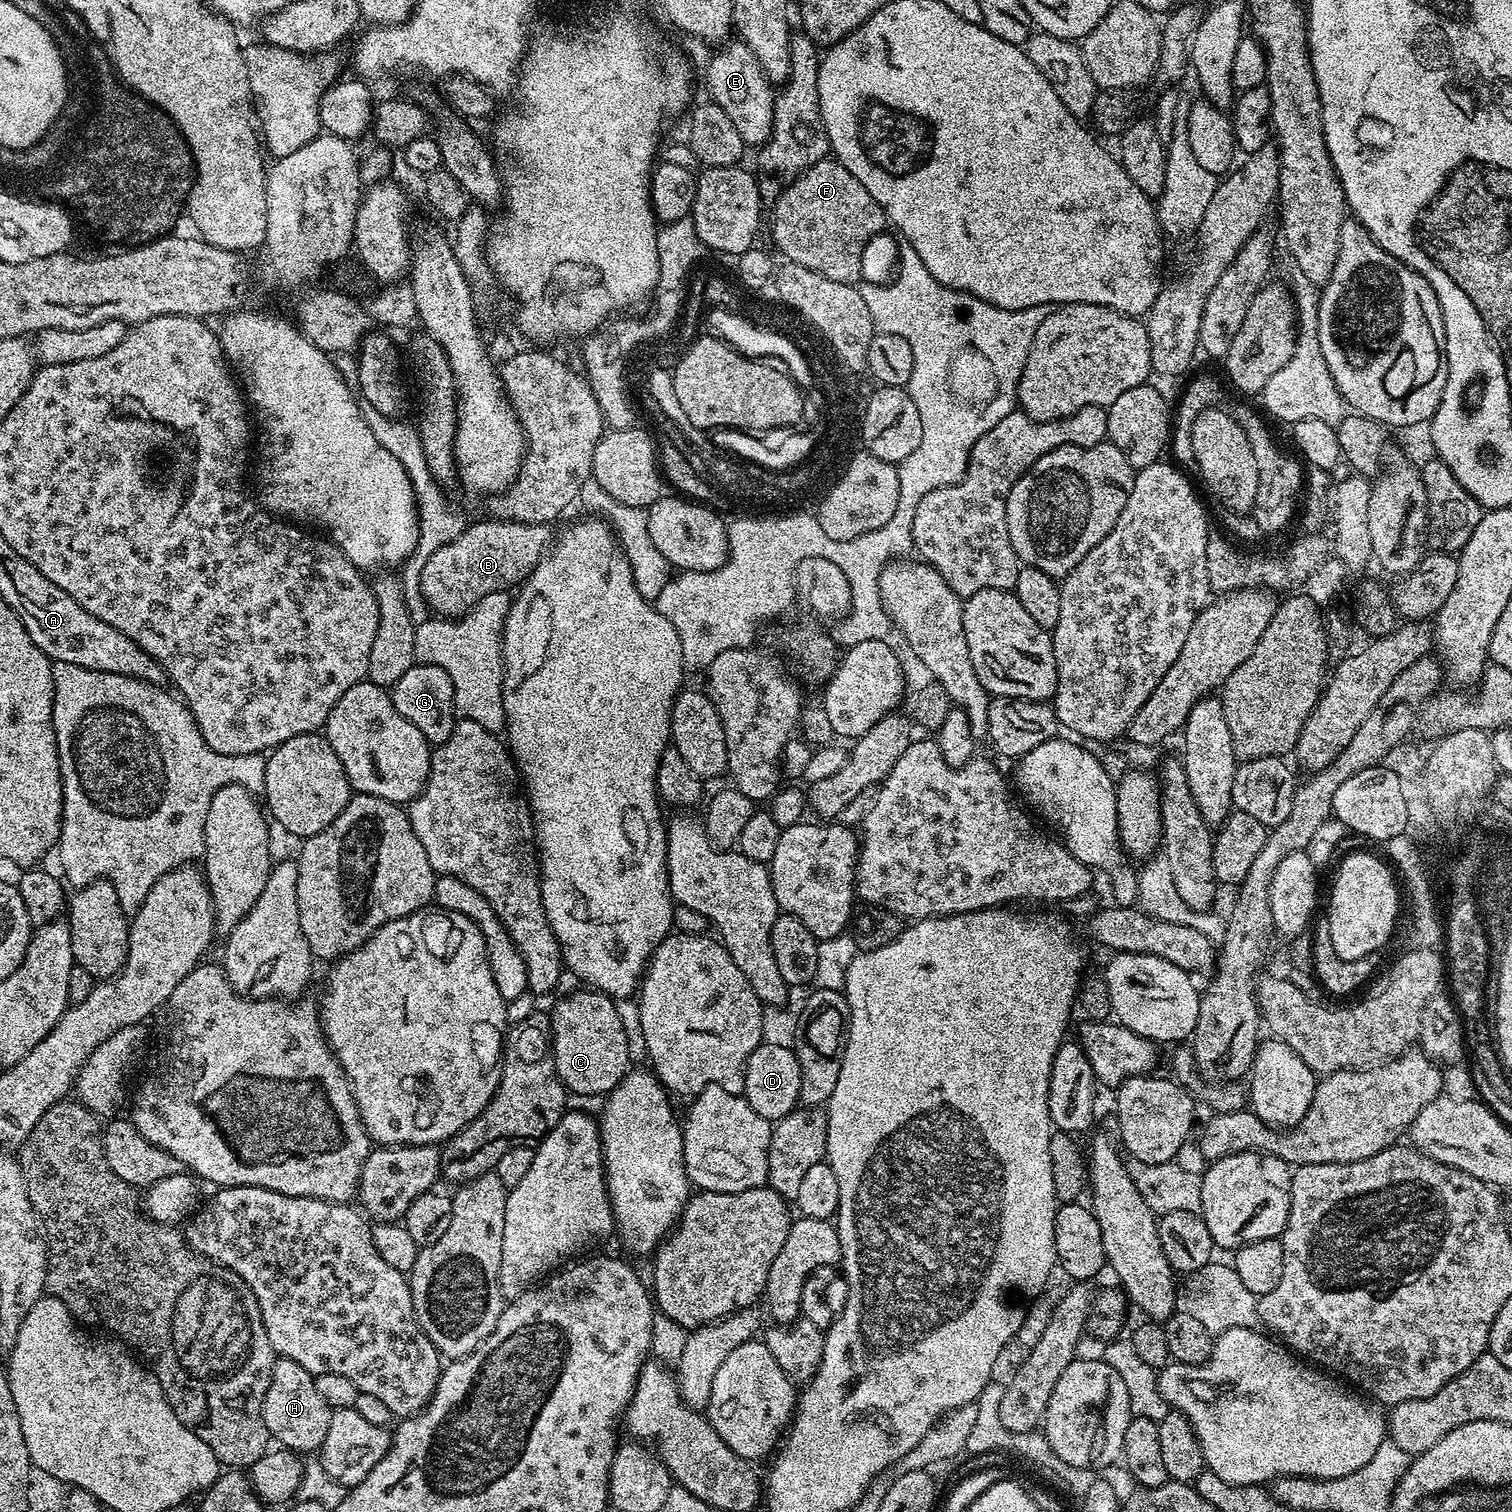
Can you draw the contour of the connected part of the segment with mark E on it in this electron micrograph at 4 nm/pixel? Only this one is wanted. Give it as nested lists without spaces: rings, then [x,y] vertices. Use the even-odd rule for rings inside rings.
[[[739,38],[729,39],[727,42],[719,45],[716,52],[708,60],[708,69],[704,72],[704,80],[708,83],[708,92],[711,103],[722,106],[726,114],[730,117],[730,122],[734,122],[738,135],[742,138],[745,146],[762,146],[770,138],[772,133],[772,123],[774,122],[774,102],[776,101],[776,92],[771,80],[766,78],[762,66],[758,66],[758,58],[750,54],[750,46],[746,46],[743,40]]]

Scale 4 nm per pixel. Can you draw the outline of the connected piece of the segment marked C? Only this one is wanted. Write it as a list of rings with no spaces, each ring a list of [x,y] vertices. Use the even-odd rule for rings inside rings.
[[[583,990],[558,1001],[550,1011],[549,1029],[556,1076],[568,1092],[604,1096],[630,1070],[629,1039],[615,1001],[604,993]]]

